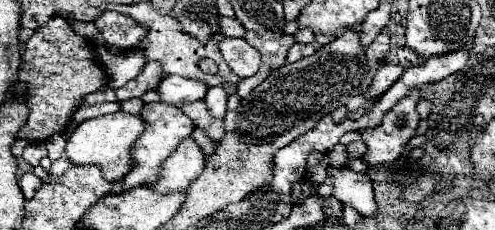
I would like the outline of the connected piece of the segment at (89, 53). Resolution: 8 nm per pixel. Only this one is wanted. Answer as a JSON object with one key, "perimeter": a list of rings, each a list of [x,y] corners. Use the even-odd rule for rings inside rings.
{"perimeter":[[[51,17],[43,29],[37,29],[25,45],[23,63],[17,75],[19,83],[27,85],[25,103],[29,109],[23,131],[17,131],[17,139],[43,143],[55,133],[65,133],[71,115],[81,105],[81,99],[107,85],[103,67],[95,65],[91,43],[77,35],[69,21],[63,17]]]}

